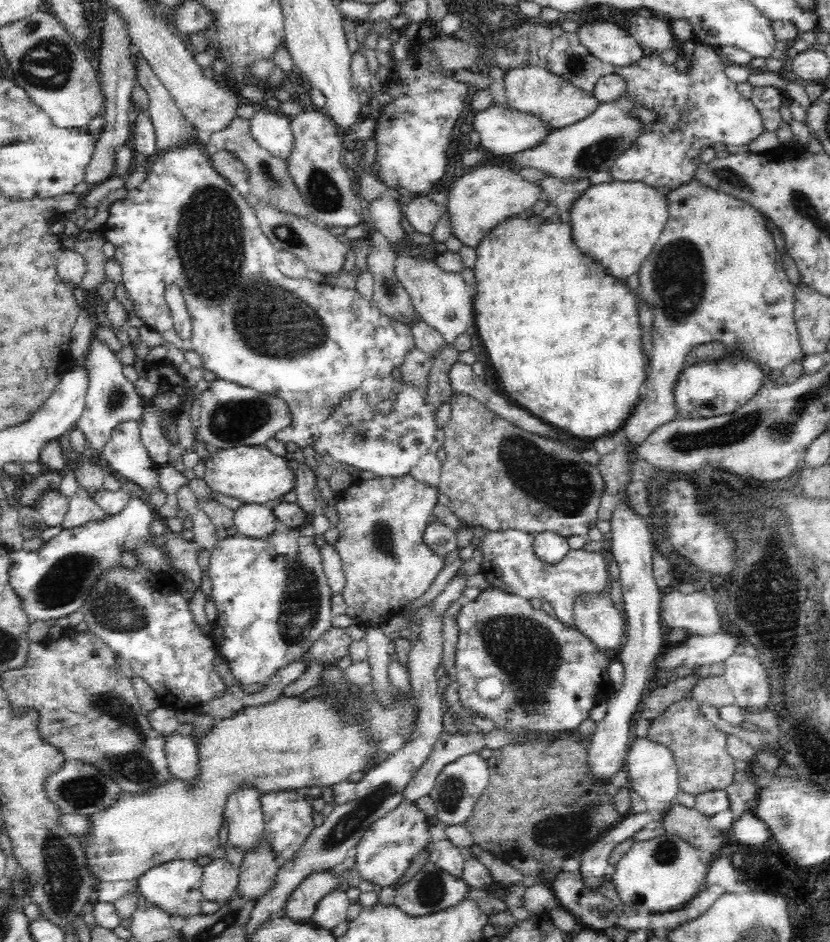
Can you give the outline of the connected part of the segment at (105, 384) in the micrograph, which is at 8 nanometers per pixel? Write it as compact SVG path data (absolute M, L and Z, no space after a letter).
M92 337L90 347L83 358L89 378L88 390L86 391L85 408L82 417L75 422L75 426L86 435L90 448L94 454L100 454L106 441L116 425L122 421L137 421L144 414L144 404L133 382L127 379L123 373L123 366L116 352L98 338Z

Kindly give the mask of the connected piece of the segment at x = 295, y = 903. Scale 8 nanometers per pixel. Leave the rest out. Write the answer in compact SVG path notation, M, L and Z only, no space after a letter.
M332 869L312 871L311 873L290 894L281 910L281 914L286 913L294 921L310 922L318 902L338 889L341 884L338 881L338 875Z

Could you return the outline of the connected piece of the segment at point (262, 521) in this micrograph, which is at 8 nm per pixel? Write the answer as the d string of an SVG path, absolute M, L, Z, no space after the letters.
M277 501L265 503L242 503L235 511L233 525L238 535L262 538L276 530L278 518L274 514Z

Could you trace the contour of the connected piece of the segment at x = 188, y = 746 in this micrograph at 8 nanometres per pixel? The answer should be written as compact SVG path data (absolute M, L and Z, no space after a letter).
M174 731L167 738L165 747L169 772L182 783L194 782L201 776L201 758L191 735L180 735Z

